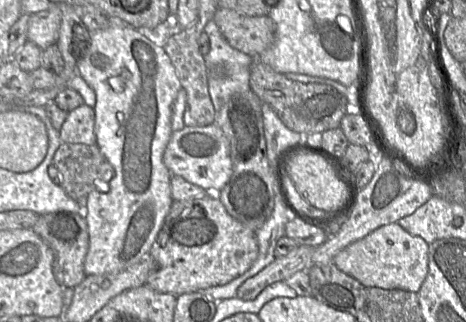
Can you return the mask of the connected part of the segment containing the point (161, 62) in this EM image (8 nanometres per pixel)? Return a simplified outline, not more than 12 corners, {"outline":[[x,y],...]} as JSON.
{"outline":[[137,28],[90,32],[78,74],[114,169],[87,197],[86,276],[149,254],[174,202],[182,86]]}

